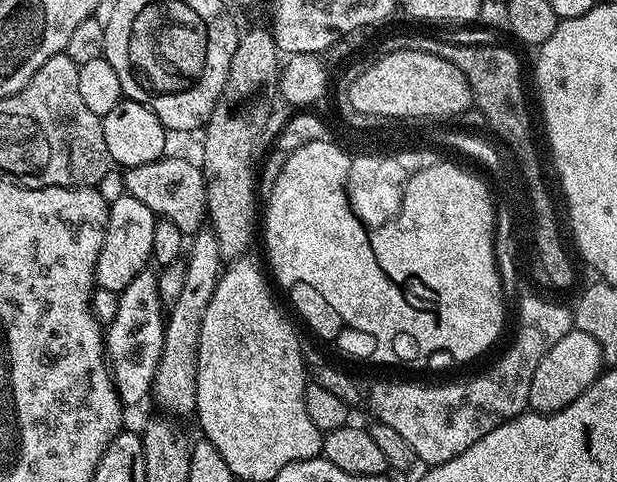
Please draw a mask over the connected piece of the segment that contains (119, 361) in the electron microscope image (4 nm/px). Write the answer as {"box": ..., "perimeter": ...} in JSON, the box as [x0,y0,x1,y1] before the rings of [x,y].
{"box":[103,270,167,405],"perimeter":[[[149,270],[141,272],[119,293],[117,301],[119,310],[103,332],[105,355],[122,405],[141,404],[150,399],[165,337],[167,312],[159,298],[156,275]]]}

